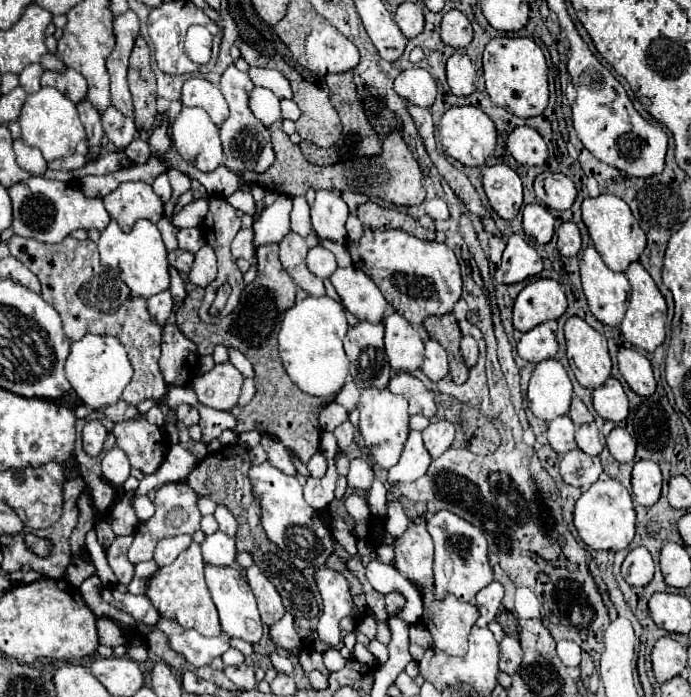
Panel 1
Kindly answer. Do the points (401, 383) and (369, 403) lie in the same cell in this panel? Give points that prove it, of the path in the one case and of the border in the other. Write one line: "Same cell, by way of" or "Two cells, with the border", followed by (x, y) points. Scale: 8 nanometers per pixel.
Two cells, with the border (387, 387), (388, 390), (390, 390), (390, 392), (402, 395), (404, 398), (406, 398), (406, 400), (408, 401), (408, 406)

